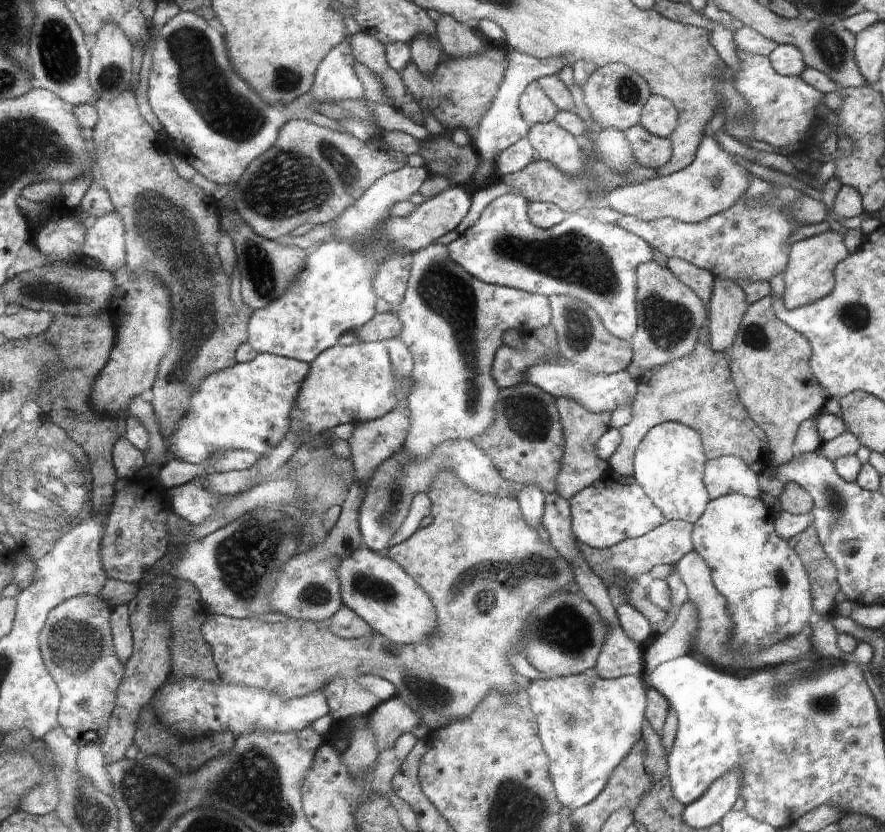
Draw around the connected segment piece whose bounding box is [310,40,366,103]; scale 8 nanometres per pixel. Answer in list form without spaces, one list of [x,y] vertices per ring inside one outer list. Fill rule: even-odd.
[[[350,40],[339,46],[338,50],[332,50],[332,58],[320,66],[316,84],[311,86],[312,102],[362,99],[366,91],[355,73],[355,61]]]

